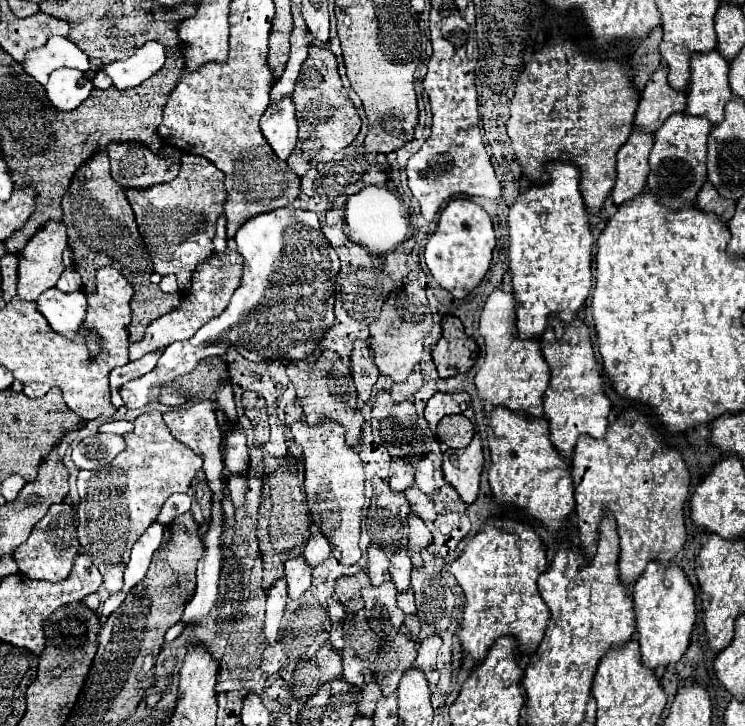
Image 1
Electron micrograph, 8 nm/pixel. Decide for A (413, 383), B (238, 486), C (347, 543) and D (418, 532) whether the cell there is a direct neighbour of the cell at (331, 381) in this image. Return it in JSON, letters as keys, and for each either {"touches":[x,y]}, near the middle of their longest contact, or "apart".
{"A":"apart","B":"apart","C":{"touches":[340,427]},"D":"apart"}

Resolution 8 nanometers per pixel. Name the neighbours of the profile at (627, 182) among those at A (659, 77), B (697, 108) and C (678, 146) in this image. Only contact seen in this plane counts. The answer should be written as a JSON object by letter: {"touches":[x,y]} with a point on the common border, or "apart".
{"A":{"touches":[644,129]},"B":"apart","C":{"touches":[648,162]}}

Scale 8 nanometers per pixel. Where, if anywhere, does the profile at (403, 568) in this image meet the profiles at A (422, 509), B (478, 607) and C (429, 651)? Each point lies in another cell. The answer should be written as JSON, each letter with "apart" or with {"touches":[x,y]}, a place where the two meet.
{"A":"apart","B":"apart","C":"apart"}

